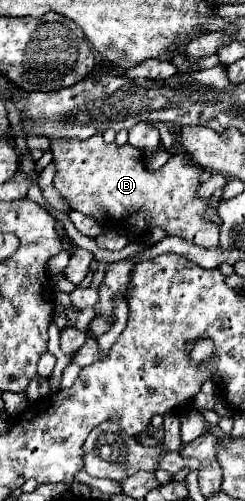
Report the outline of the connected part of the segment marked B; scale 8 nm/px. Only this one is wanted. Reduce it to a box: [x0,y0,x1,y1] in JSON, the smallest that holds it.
[49,133,219,247]

